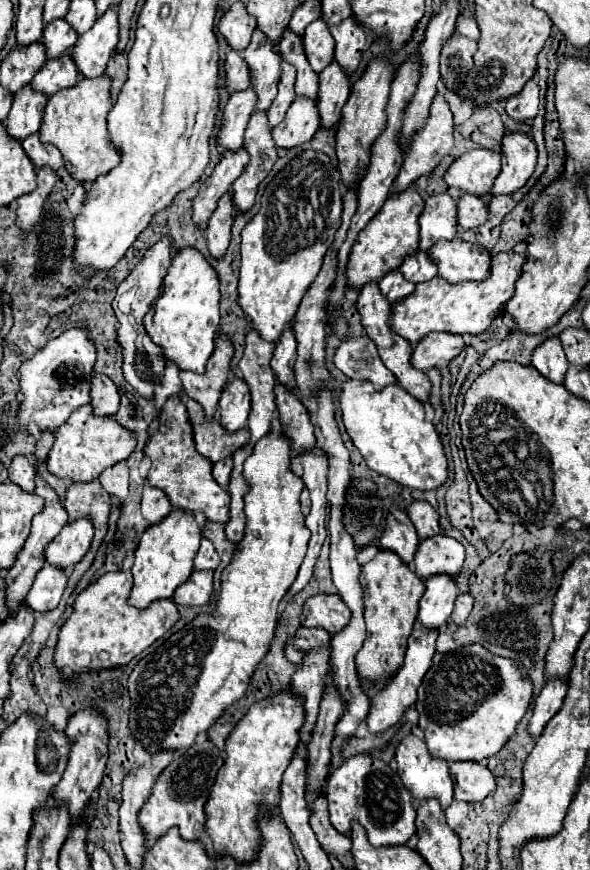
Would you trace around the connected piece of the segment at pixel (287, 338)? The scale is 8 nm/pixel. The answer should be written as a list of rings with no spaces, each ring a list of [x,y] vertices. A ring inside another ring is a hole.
[[[289,324],[275,348],[273,360],[271,360],[271,368],[277,376],[277,382],[281,382],[287,388],[295,388],[295,376],[293,376],[293,364],[295,364],[295,352],[297,352],[297,340],[293,334],[293,326]]]

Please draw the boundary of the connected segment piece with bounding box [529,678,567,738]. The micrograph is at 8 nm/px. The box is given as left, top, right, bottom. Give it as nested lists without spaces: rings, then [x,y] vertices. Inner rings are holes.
[[[551,678],[551,680],[547,680],[547,684],[543,686],[543,690],[537,696],[535,714],[529,720],[529,734],[533,734],[537,738],[543,732],[545,724],[563,706],[565,696],[567,696],[567,682],[563,678]]]

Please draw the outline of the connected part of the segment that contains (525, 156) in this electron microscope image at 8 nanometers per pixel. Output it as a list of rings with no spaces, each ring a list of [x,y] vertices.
[[[505,132],[501,140],[501,158],[503,168],[491,194],[511,194],[529,180],[537,162],[535,142],[525,132]]]

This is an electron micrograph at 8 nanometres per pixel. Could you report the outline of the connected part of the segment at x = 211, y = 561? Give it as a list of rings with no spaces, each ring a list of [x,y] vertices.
[[[203,538],[201,548],[195,556],[195,570],[215,570],[219,566],[219,554],[211,540]]]

